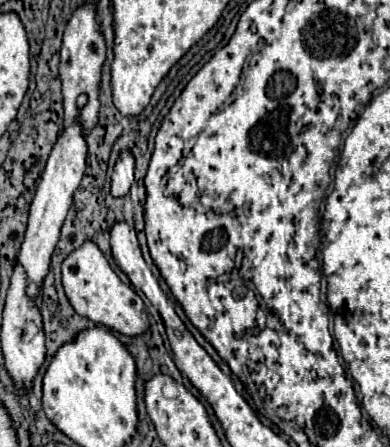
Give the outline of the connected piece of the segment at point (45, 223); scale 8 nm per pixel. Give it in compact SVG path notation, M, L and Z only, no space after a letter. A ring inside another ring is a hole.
M70 126L70 128L62 128L58 134L58 142L52 148L52 154L46 162L44 174L40 178L34 202L30 206L30 218L28 218L28 230L22 242L22 248L16 256L16 260L24 266L26 274L28 274L28 296L38 296L40 294L40 286L48 274L48 266L50 266L50 256L54 252L54 246L60 238L60 228L62 222L66 218L66 212L72 206L72 194L78 188L82 176L84 176L84 168L86 168L86 140L80 134L80 126Z

